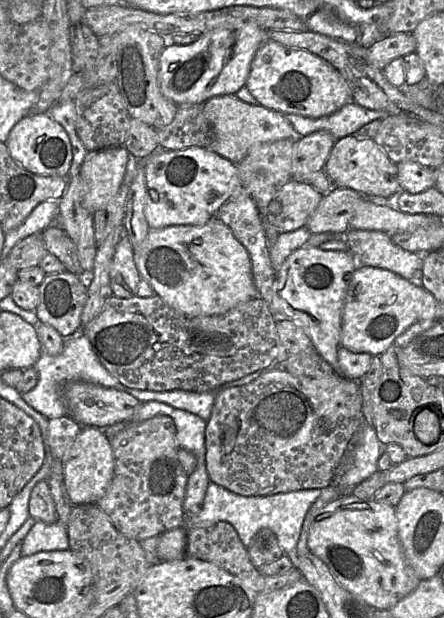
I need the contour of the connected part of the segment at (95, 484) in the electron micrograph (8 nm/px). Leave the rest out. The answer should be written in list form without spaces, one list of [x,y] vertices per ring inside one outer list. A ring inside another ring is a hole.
[[[82,427],[68,451],[64,464],[64,486],[73,506],[96,504],[107,492],[114,476],[114,458],[109,439],[103,429]]]

